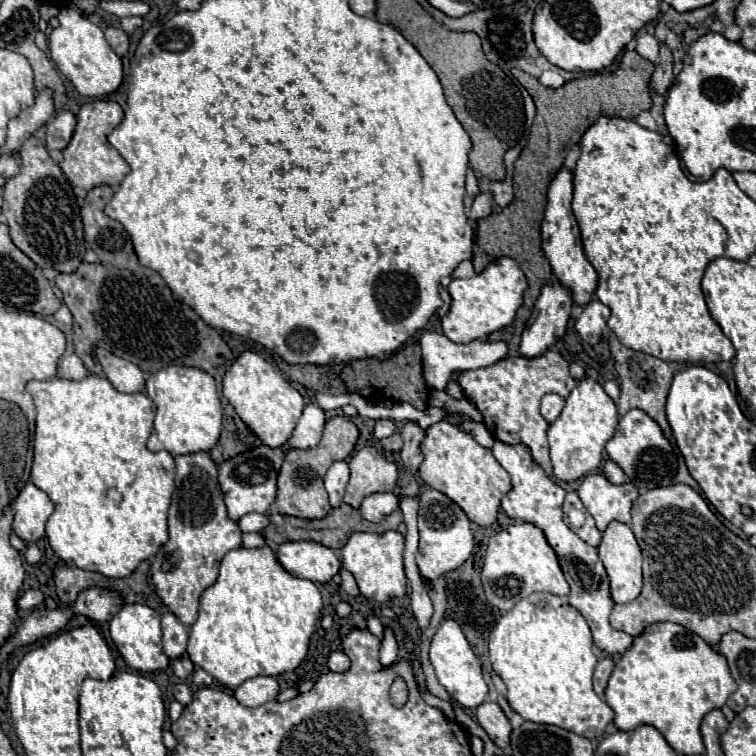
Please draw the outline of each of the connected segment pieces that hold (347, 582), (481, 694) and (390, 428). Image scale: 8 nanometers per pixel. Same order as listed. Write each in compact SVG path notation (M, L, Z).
M340 569L340 575L342 575L342 589L348 593L348 595L352 595L352 597L358 597L360 595L360 591L358 591L358 585L356 585L356 581L354 581L354 577L352 577L352 573L348 571L348 569Z
M444 619L440 623L436 635L432 637L430 663L434 667L434 673L436 673L436 677L440 681L440 685L446 687L446 691L452 695L452 699L458 701L458 705L462 705L466 709L474 709L486 699L488 685L486 685L484 677L482 677L480 661L476 659L474 651L470 649L470 643L466 641L460 625L454 619Z
M380 419L380 421L376 421L376 427L374 427L374 435L376 435L376 439L390 437L394 431L396 431L394 421L390 421L390 419L386 419L386 421Z

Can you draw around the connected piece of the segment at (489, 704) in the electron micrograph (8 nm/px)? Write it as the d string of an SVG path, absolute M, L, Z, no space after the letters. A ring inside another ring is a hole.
M484 701L478 709L476 709L476 719L478 723L484 727L484 731L490 735L490 739L494 743L498 743L498 747L508 747L510 743L510 721L504 715L504 711L500 709L498 703L494 701Z

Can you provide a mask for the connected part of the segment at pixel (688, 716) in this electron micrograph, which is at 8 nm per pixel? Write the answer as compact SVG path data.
M652 623L616 663L608 687L606 703L614 711L614 723L630 731L640 723L656 727L678 755L700 755L704 743L700 737L702 717L726 705L726 699L738 689L730 675L726 657L714 651L702 637L676 623Z

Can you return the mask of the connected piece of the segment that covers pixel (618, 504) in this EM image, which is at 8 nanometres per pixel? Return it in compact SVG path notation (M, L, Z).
M590 473L580 481L578 497L594 517L596 527L604 531L612 519L630 523L630 507L638 497L638 487L634 483L614 485L602 473Z

